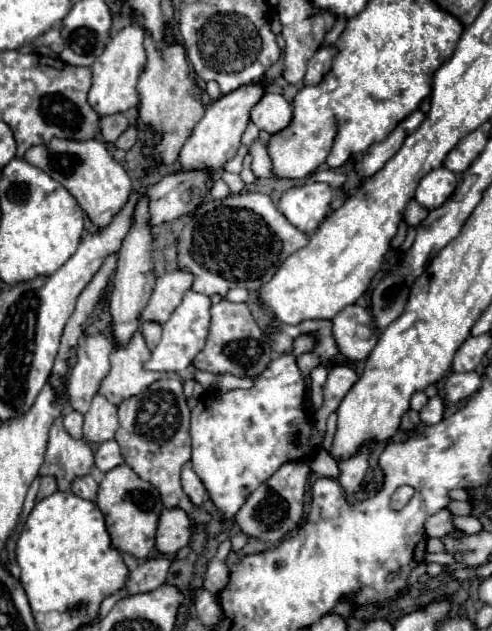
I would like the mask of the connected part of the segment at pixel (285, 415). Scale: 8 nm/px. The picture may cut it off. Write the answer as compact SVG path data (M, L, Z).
M299 335L293 341L291 353L283 353L273 359L271 365L255 379L251 389L207 393L191 411L191 465L209 491L213 505L227 521L231 521L241 509L251 491L267 481L283 463L313 455L309 443L313 425L311 417L303 409L305 381L297 367L297 357L309 353L313 347L315 337Z

